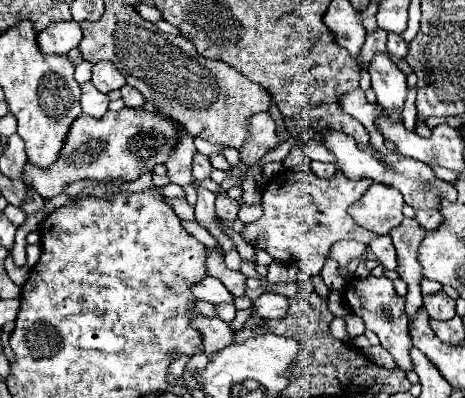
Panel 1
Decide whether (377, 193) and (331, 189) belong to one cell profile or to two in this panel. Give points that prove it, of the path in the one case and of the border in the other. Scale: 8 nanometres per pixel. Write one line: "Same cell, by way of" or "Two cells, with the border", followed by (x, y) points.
Two cells, with the border (371, 183), (364, 196), (349, 209), (349, 213), (354, 218), (355, 223), (360, 224), (362, 228), (371, 230), (375, 235), (379, 235)

